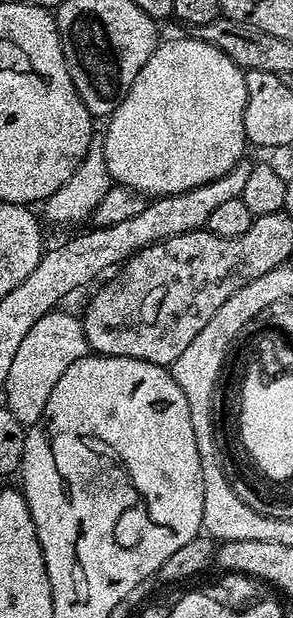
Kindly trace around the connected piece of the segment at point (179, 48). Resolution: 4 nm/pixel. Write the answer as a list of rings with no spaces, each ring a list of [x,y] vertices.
[[[193,38],[170,40],[167,44],[166,41],[159,43],[152,58],[148,58],[148,62],[144,62],[144,70],[140,70],[140,74],[136,74],[136,82],[132,82],[128,94],[124,94],[124,102],[120,102],[120,106],[116,106],[116,110],[105,121],[104,158],[108,162],[111,181],[115,185],[131,188],[133,192],[140,192],[147,198],[157,198],[180,194],[184,190],[192,190],[196,186],[204,186],[204,182],[212,182],[216,178],[228,174],[228,170],[232,170],[232,166],[236,166],[239,160],[243,159],[245,152],[242,151],[248,148],[248,141],[244,134],[245,105],[246,72],[238,68],[236,62],[232,62],[232,58],[228,58],[228,54],[224,54],[216,45]]]

